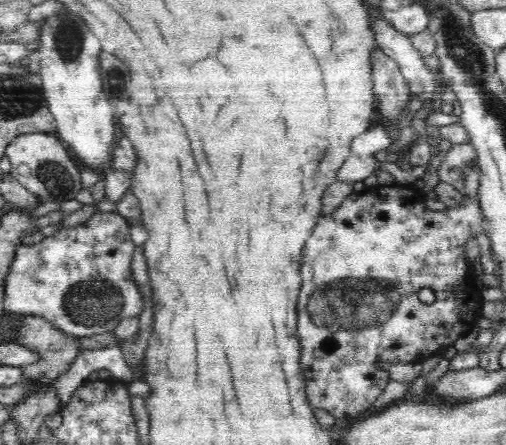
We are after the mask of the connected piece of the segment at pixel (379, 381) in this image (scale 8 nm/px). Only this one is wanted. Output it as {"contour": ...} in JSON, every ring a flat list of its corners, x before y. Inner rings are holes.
{"contour":[[351,194,344,202,336,208,337,210,328,217,322,217,317,221,316,227,312,231,304,245,299,273,301,276,301,287,296,295,296,338,300,345,300,370,304,379,305,395,310,406,326,410,335,418,358,418,359,415,369,413,374,406,374,402,380,398,384,388,388,386,391,378,389,368,400,364,422,364,431,358,440,348,453,346,454,342,462,336,469,334,466,330,466,304,462,300,458,284,466,280,466,263,464,263,464,246,468,238,476,236,478,233,484,233,486,224,480,217,480,209,477,207,476,198,468,198,461,202,460,206,447,208,446,212,433,212,425,206,402,206,402,200,380,200,376,194],[422,288,431,288,436,296,432,304,424,304,418,299,418,292]]}

